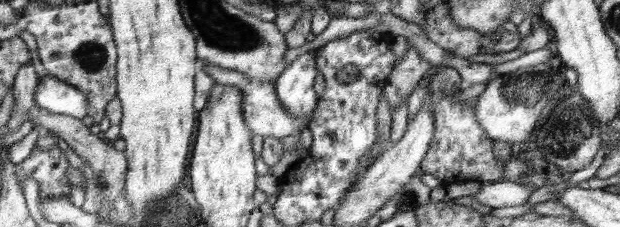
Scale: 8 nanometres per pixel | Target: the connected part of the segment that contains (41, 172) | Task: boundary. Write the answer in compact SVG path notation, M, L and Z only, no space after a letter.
M58 145L50 151L40 151L36 146L30 154L20 164L16 164L16 179L20 187L24 188L24 181L28 177L33 177L39 185L40 201L48 197L58 199L58 197L70 198L70 184L67 177L68 158L62 146Z

